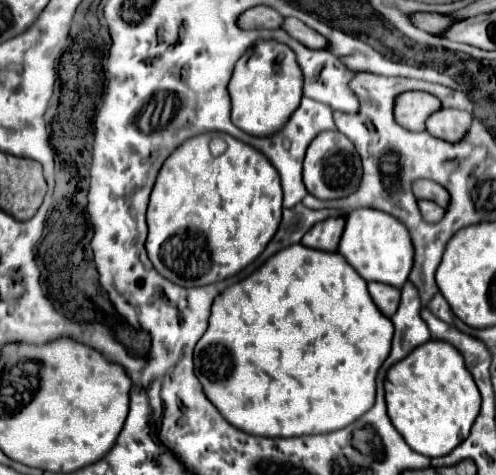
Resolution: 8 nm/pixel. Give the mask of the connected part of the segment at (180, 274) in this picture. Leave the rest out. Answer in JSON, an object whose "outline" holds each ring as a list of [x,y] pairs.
{"outline":[[[198,134],[180,144],[158,172],[148,204],[148,258],[174,284],[214,284],[248,266],[272,240],[280,218],[282,186],[270,160],[230,134]]]}

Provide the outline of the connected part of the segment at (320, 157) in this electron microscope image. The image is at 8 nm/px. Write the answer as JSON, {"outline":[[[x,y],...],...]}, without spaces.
{"outline":[[[338,130],[322,132],[310,142],[306,158],[304,158],[304,184],[312,196],[322,200],[336,200],[336,198],[348,196],[350,192],[358,188],[360,178],[362,178],[360,156],[354,144],[346,136],[342,136]]]}

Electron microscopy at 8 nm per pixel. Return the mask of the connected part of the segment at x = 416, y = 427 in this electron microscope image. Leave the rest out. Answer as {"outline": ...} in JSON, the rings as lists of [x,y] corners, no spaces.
{"outline":[[[428,340],[422,348],[414,348],[410,356],[394,364],[386,374],[384,390],[394,428],[414,452],[428,458],[446,456],[466,440],[480,412],[480,392],[474,378],[466,370],[462,354],[444,340]]]}

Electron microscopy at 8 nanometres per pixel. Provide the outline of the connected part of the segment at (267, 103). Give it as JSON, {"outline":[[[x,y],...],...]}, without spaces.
{"outline":[[[256,40],[256,44],[236,62],[230,84],[232,122],[254,136],[270,136],[278,132],[302,98],[302,70],[290,46],[276,40]]]}

